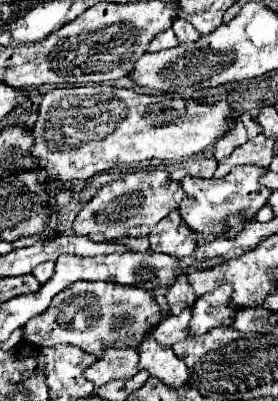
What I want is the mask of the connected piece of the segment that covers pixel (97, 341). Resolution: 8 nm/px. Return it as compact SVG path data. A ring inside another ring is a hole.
M72 283L66 291L58 293L50 307L30 319L24 327L24 339L36 347L54 347L54 345L76 345L86 353L102 359L102 353L110 347L138 347L142 343L142 335L146 335L146 327L156 327L170 313L162 315L158 303L154 303L154 295L150 291L142 291L138 287L118 287L116 283ZM114 319L132 319L118 331L110 329Z

